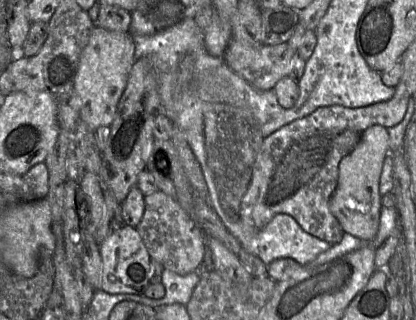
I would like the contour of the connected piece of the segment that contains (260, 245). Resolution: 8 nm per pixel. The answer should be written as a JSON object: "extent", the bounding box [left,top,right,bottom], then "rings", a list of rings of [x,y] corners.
{"extent":[200,165,398,267],"rings":[[[200,165],[209,192],[209,202],[214,206],[214,210],[223,222],[228,231],[235,236],[244,249],[258,256],[265,264],[269,264],[277,258],[291,258],[300,265],[311,267],[326,264],[346,253],[362,247],[379,247],[385,240],[392,235],[398,226],[398,212],[395,207],[382,207],[380,212],[380,224],[376,236],[371,241],[362,240],[349,233],[344,233],[342,240],[337,244],[330,244],[321,240],[302,229],[298,222],[290,215],[285,213],[276,214],[263,228],[253,228],[245,225],[241,220],[232,221],[223,211],[215,181],[207,165]]]}

